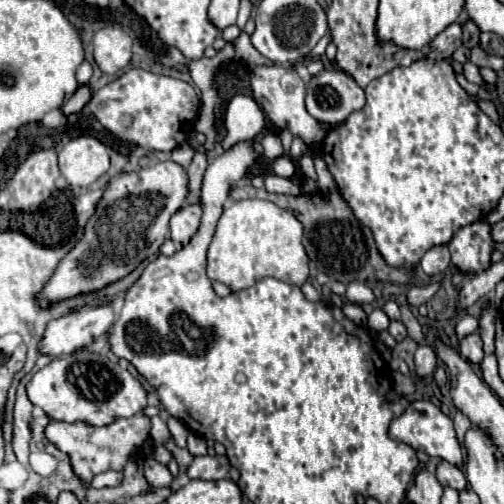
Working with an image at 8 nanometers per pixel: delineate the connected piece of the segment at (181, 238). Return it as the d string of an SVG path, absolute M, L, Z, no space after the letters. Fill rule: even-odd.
M189 205L189 207L179 209L171 217L171 239L181 247L187 245L199 229L199 221L201 221L201 207L199 205Z

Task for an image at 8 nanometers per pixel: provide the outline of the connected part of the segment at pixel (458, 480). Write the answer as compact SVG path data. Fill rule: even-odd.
M441 461L437 465L437 471L435 471L437 479L441 481L441 485L445 487L455 487L457 491L463 491L467 487L467 481L465 481L465 473L457 467L457 465L451 465L447 461Z

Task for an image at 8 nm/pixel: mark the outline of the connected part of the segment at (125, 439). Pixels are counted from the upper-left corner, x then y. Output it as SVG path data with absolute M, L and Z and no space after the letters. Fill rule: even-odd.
M135 415L129 419L115 419L109 425L103 427L95 427L83 421L77 423L63 423L63 421L51 421L45 427L45 437L69 457L71 469L73 473L81 479L81 483L85 487L91 485L91 479L99 473L105 471L123 471L123 467L127 465L127 461L131 457L139 457L141 449L145 445L145 441L149 439L149 429L151 429L151 421L147 415Z

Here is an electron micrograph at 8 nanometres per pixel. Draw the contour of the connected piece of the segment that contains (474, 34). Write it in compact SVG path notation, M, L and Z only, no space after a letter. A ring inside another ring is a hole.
M467 21L465 25L463 25L463 45L465 47L475 47L477 43L479 43L479 35L481 35L481 31L475 27L475 23L471 23L471 21Z

